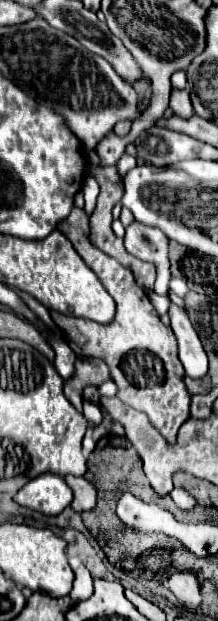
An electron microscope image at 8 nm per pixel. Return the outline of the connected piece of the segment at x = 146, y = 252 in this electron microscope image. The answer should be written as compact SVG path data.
M134 221L126 227L124 243L128 253L156 266L157 278L154 283L154 292L166 295L171 277L168 237L162 231L158 231L158 227L148 227Z

